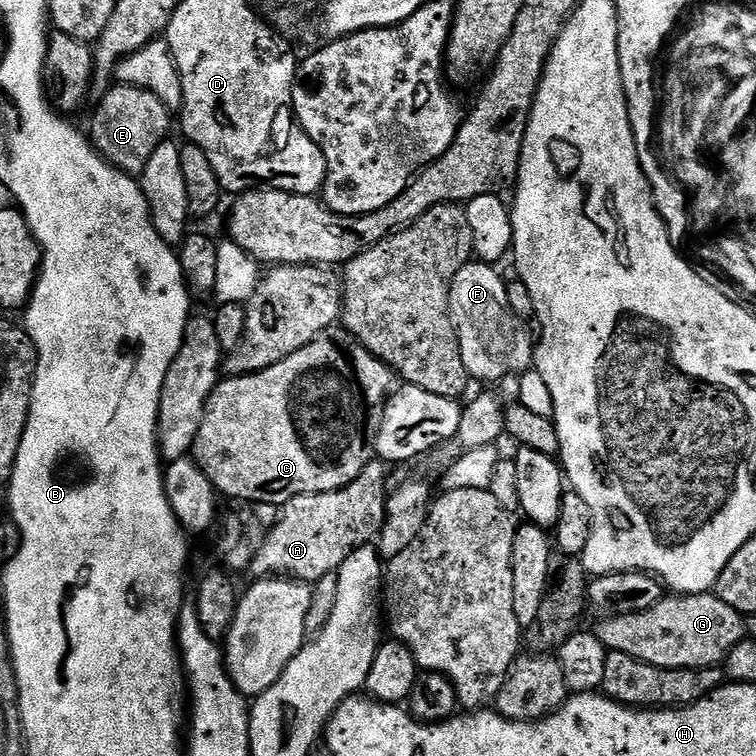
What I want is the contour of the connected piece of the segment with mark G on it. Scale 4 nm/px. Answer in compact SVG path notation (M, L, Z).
M706 592L693 596L668 594L637 616L613 616L599 623L594 634L605 648L630 654L659 668L701 669L723 665L730 650L746 638L745 617L726 606L715 594Z

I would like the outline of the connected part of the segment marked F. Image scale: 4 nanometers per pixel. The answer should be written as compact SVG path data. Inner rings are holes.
M469 262L458 270L450 290L450 310L452 325L456 328L456 337L460 343L462 362L466 366L469 377L476 380L504 380L507 376L513 378L529 371L534 364L534 336L527 332L525 321L510 310L510 298L505 277L496 273L497 269L483 262Z

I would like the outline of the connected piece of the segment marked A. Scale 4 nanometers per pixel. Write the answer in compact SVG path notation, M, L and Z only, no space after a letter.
M374 458L360 477L346 487L322 494L302 494L283 505L276 525L253 551L250 565L253 577L279 574L301 582L315 582L339 572L351 552L365 547L380 535L390 495L388 471L390 468L385 461Z

